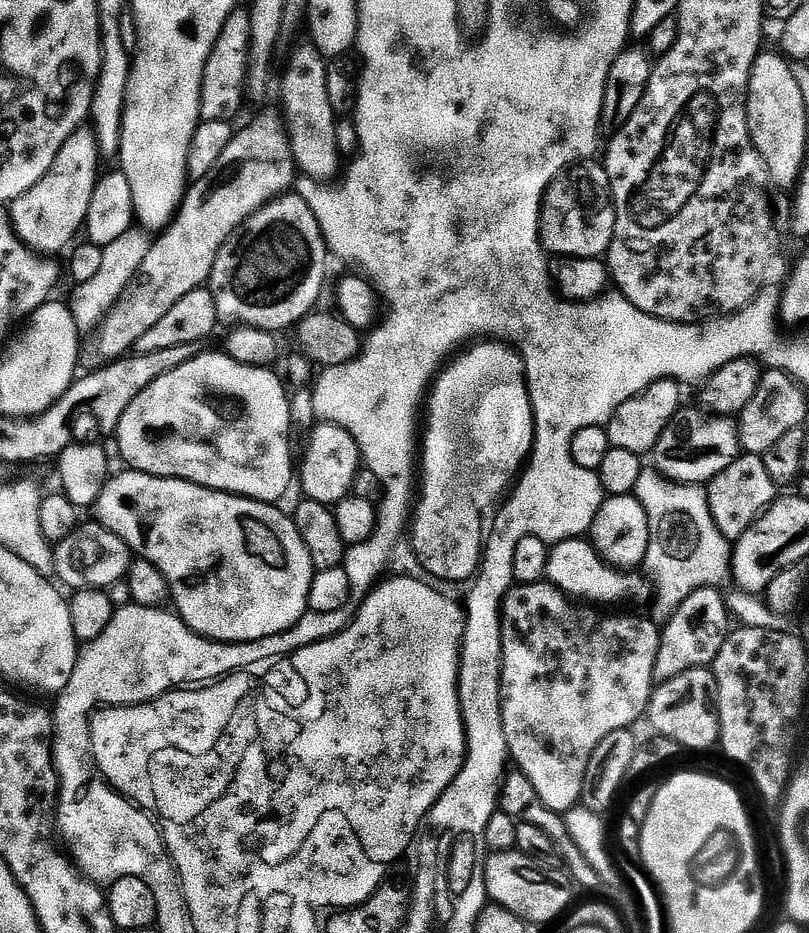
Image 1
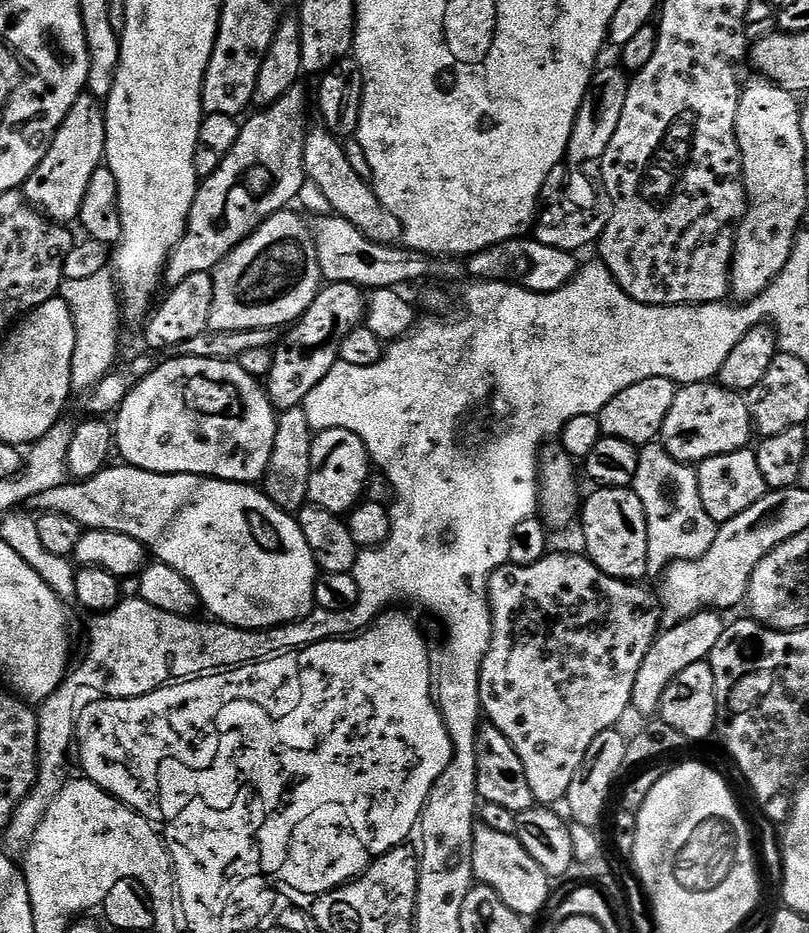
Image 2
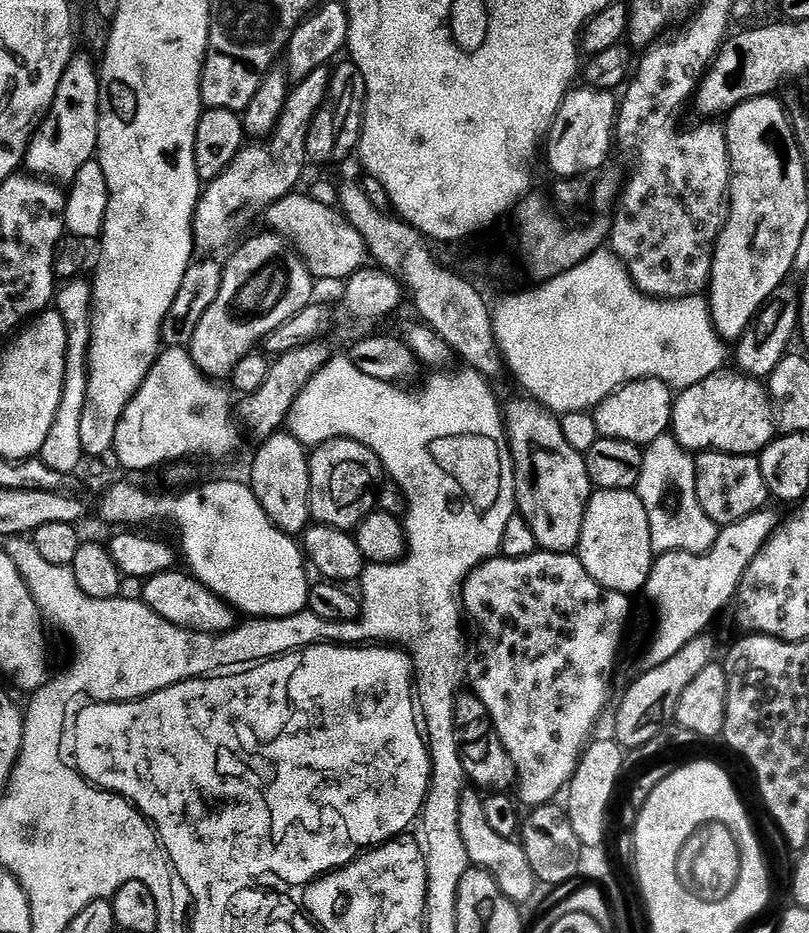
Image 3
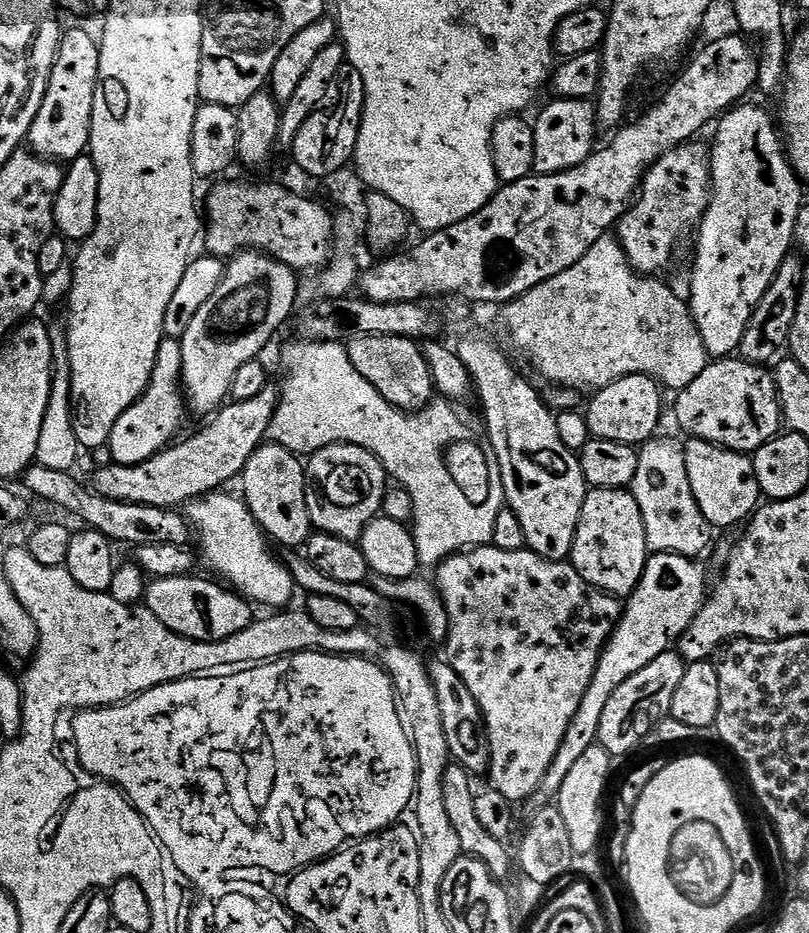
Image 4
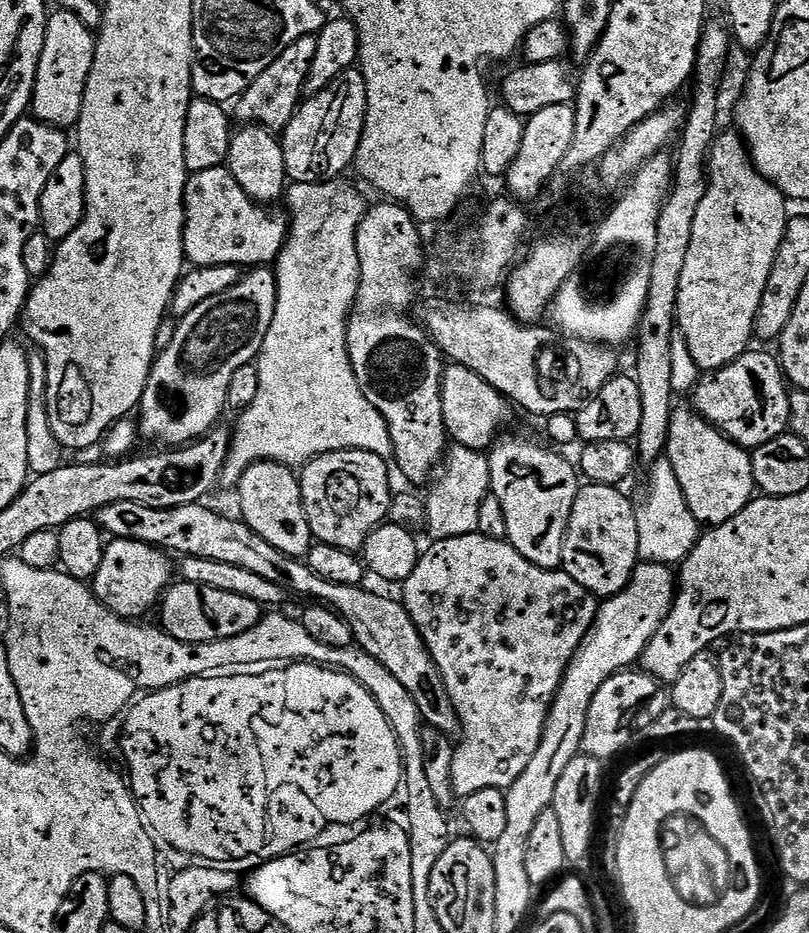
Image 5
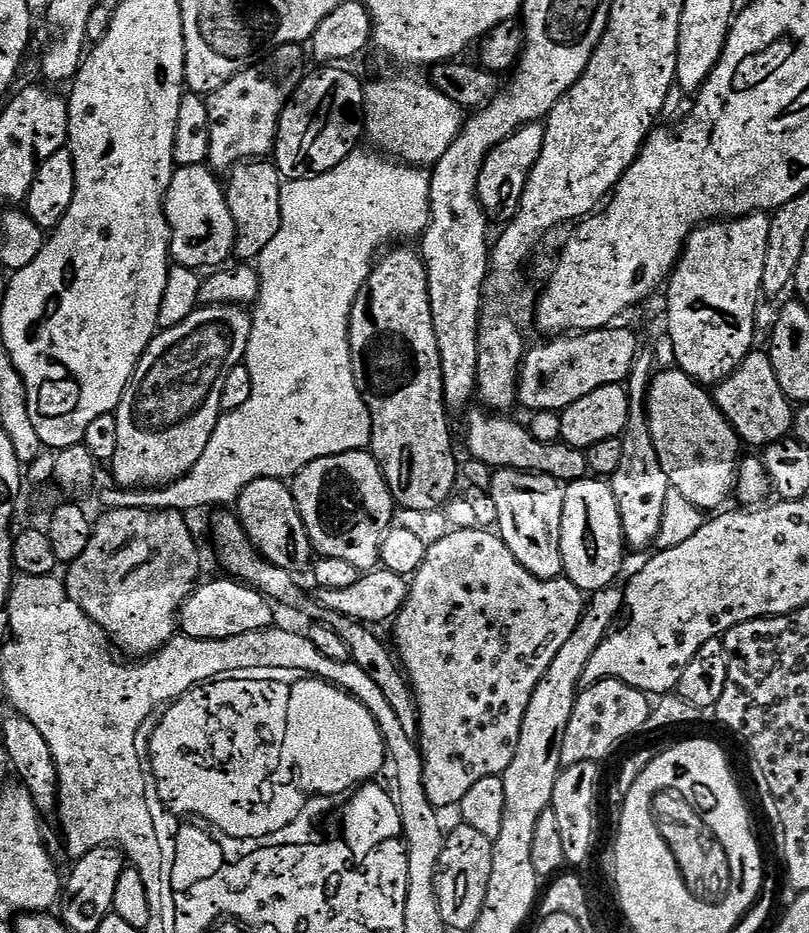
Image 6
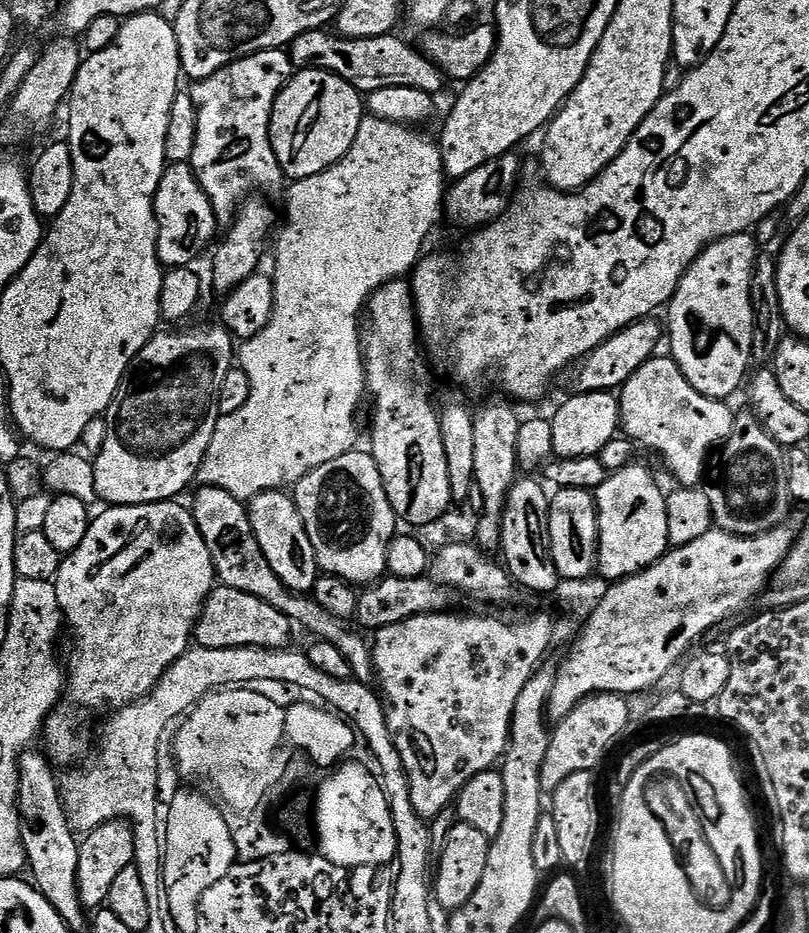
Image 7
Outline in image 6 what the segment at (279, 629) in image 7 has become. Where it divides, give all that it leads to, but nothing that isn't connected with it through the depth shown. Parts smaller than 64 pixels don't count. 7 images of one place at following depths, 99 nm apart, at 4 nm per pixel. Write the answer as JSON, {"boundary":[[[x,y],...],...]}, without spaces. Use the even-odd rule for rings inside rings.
{"boundary":[[[233,578],[223,579],[201,583],[180,607],[178,628],[183,635],[194,639],[226,639],[251,632],[265,632],[273,627],[274,604],[271,600]]]}

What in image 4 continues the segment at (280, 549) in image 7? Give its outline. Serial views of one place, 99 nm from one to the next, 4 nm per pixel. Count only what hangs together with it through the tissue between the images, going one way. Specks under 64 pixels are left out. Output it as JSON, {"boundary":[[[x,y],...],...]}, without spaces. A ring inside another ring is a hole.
{"boundary":[[[265,442],[250,458],[250,462],[246,462],[243,480],[242,499],[260,523],[265,536],[275,543],[277,540],[285,544],[288,550],[299,549],[308,543],[314,529],[306,506],[306,464],[297,453],[286,450],[280,444]]]}

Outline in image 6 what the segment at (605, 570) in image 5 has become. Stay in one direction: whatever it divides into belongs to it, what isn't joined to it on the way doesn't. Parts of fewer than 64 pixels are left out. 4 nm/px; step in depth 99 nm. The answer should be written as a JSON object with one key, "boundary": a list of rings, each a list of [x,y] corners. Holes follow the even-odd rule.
{"boundary":[[[587,478],[569,483],[562,502],[560,549],[564,576],[585,594],[603,592],[617,583],[624,568],[624,527],[611,483],[604,478]]]}

